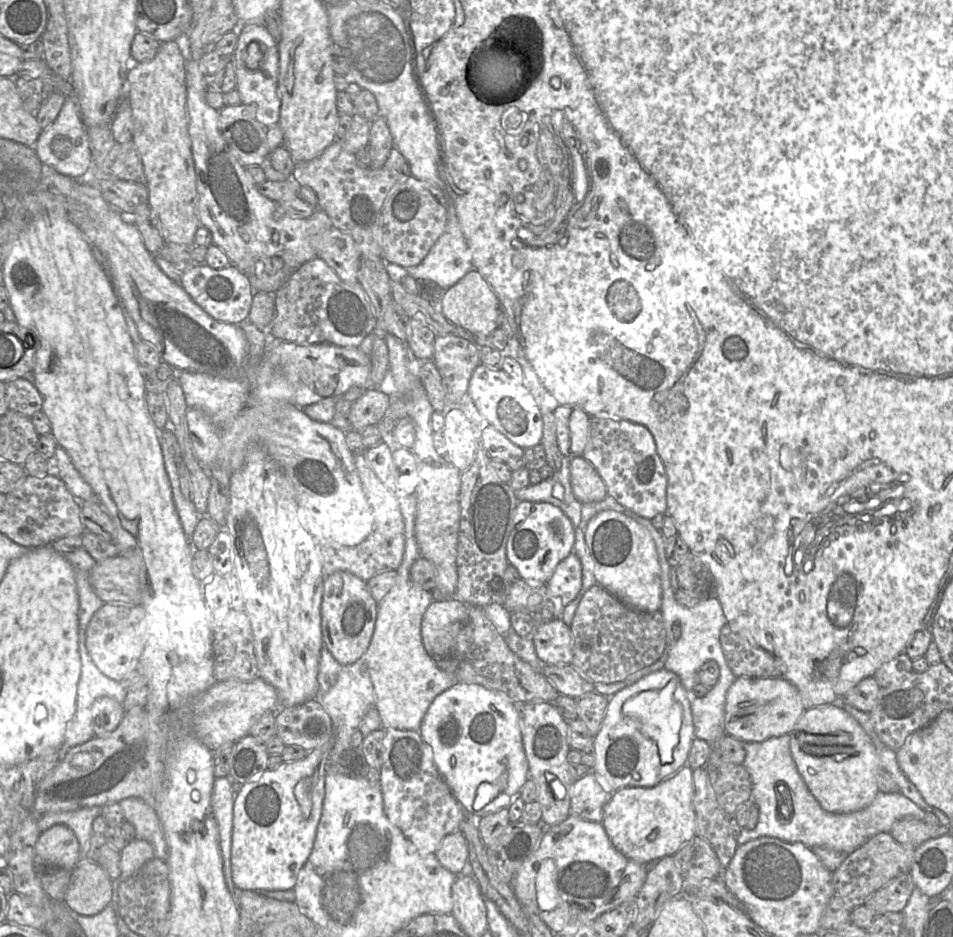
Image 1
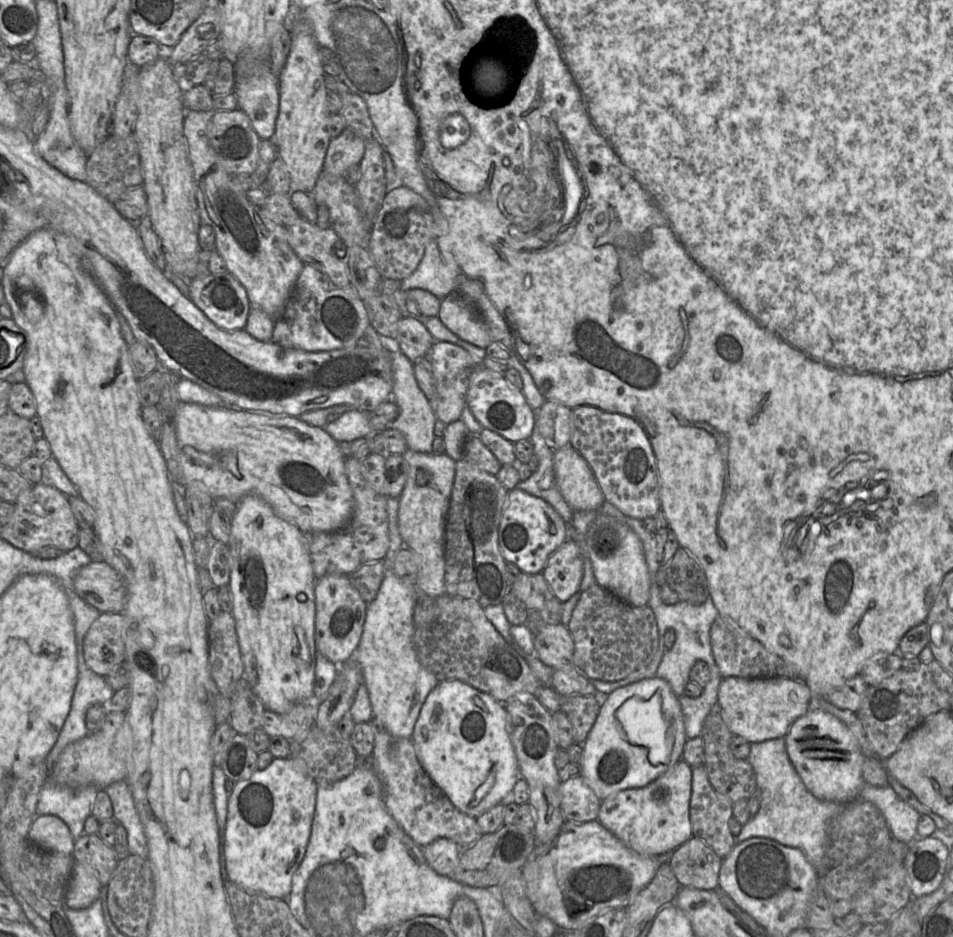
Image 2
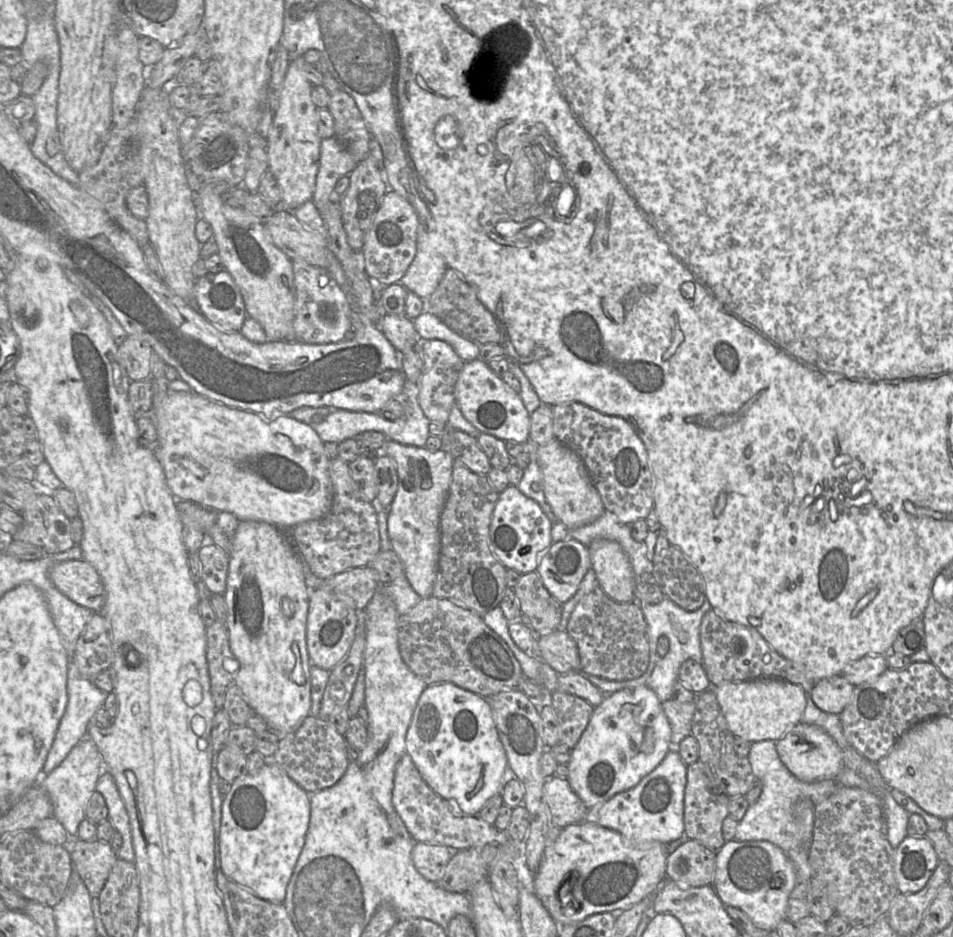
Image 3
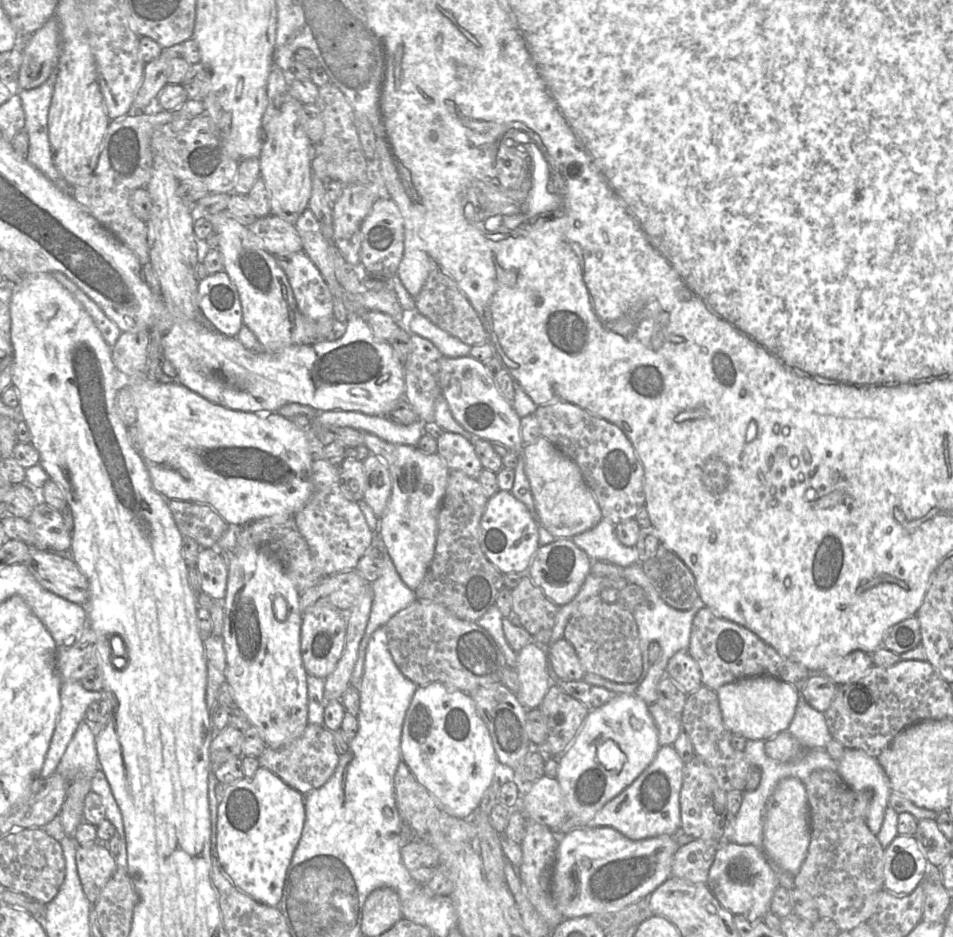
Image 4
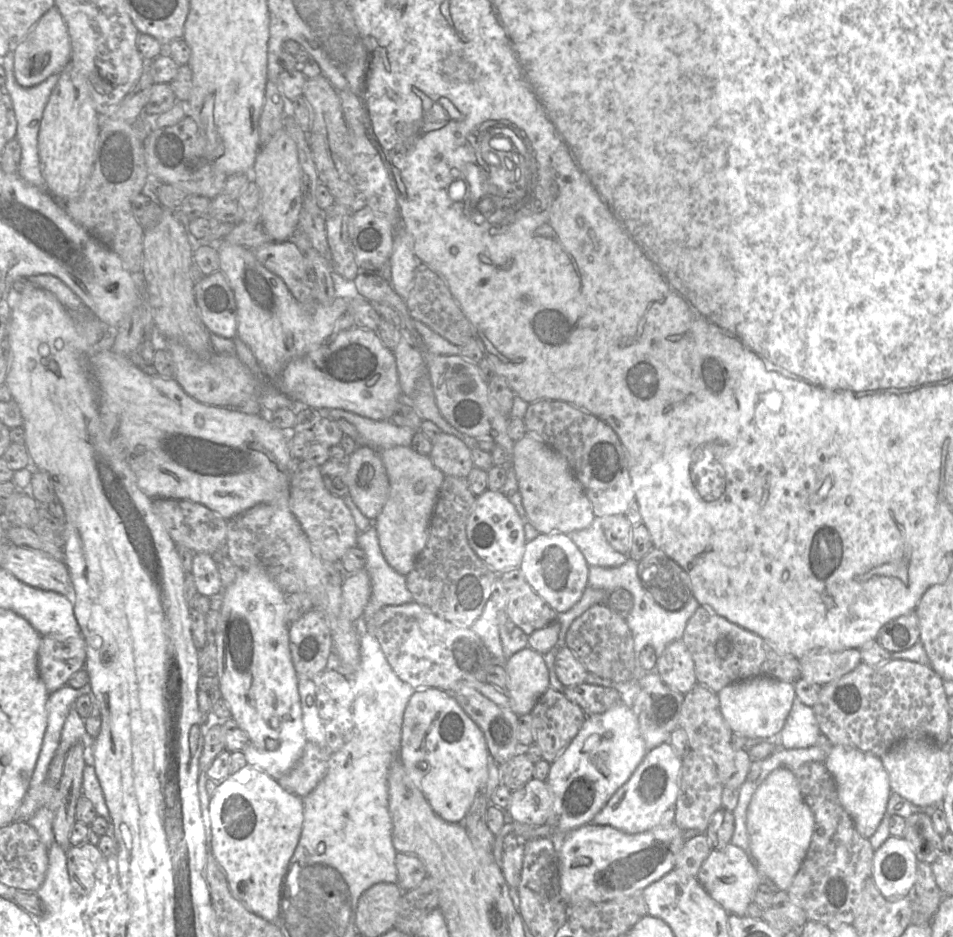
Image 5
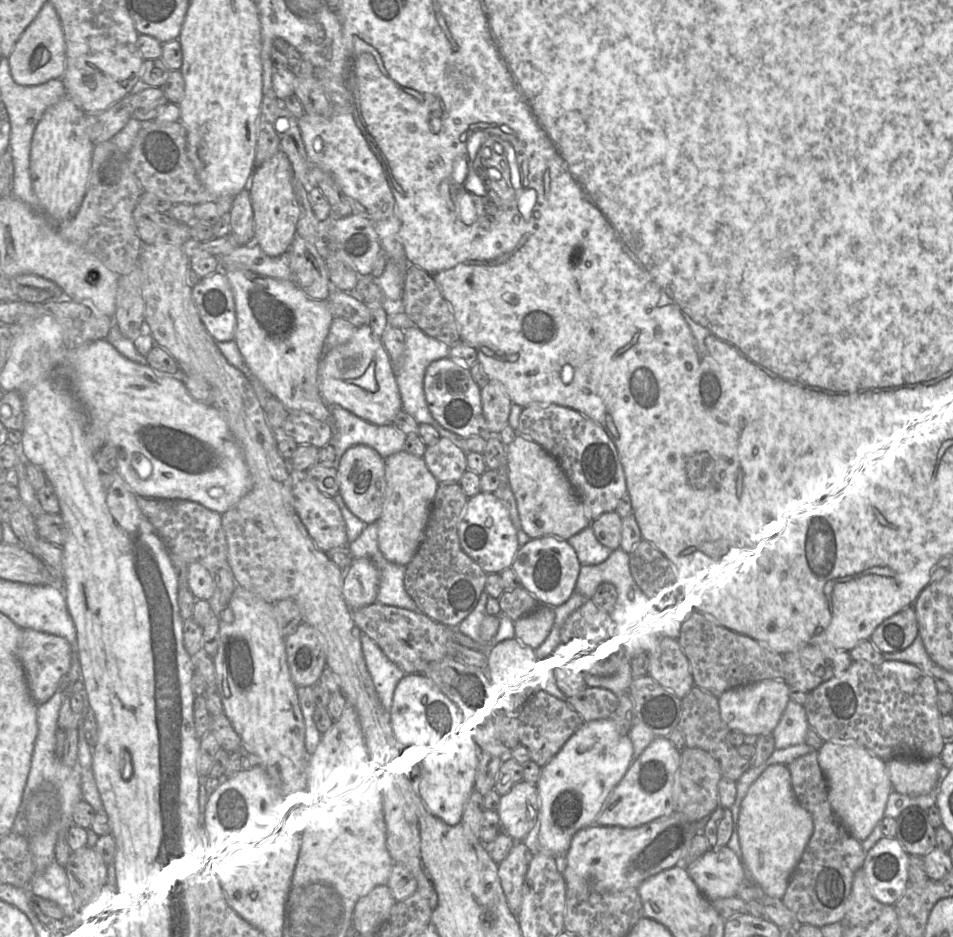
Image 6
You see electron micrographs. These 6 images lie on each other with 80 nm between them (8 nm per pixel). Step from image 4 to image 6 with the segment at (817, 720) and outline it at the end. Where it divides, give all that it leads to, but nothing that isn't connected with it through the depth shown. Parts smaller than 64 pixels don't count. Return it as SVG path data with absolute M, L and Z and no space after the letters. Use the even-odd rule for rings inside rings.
M789 700L777 726L772 732L775 748L783 749L803 744L809 728L803 705L794 700Z

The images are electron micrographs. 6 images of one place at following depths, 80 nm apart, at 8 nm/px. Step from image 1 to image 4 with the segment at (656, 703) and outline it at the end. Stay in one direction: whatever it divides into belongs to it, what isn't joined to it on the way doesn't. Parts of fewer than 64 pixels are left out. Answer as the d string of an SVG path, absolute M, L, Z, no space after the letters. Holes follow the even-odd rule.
M620 693L589 712L584 724L558 758L556 779L568 815L591 820L607 802L619 795L652 763L660 745L649 705L633 693Z

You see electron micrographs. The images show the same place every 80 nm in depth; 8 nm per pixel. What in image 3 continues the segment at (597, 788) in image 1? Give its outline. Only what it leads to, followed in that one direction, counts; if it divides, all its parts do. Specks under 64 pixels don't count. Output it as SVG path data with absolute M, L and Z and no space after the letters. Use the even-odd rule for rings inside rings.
M545 777L543 798L549 807L553 822L563 829L585 820L589 808L580 800L567 779Z

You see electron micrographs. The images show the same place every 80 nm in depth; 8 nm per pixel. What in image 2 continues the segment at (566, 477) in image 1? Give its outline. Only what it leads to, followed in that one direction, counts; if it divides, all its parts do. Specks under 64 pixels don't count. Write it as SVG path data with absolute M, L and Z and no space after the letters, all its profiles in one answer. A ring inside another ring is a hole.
M536 427L529 440L533 444L539 465L528 479L520 481L517 487L549 503L566 523L572 524L574 511L566 503L555 483L554 450L548 447Z

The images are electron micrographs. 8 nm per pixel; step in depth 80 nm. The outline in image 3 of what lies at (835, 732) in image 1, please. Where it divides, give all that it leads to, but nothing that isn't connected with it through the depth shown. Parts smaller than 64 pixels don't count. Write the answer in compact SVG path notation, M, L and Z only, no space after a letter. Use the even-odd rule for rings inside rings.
M801 722L795 725L776 741L776 750L787 769L806 783L835 780L843 770L841 749L826 731L815 725Z

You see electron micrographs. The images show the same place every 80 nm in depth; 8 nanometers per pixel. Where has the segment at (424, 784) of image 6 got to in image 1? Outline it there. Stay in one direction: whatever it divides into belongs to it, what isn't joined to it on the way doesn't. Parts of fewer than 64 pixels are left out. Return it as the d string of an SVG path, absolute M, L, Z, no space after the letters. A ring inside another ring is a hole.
M456 683L450 688L439 693L432 700L422 718L418 731L422 739L432 749L433 760L439 774L442 776L451 793L466 813L475 818L480 818L486 814L496 812L503 808L508 808L514 800L520 798L520 789L529 778L529 766L522 742L518 705L504 693L492 691L477 684Z

